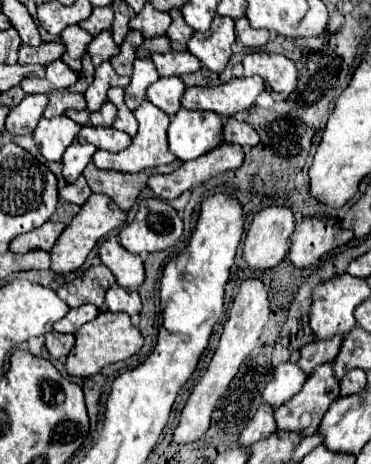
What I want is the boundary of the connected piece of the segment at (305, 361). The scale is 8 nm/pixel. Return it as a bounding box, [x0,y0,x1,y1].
[299,338,343,374]

